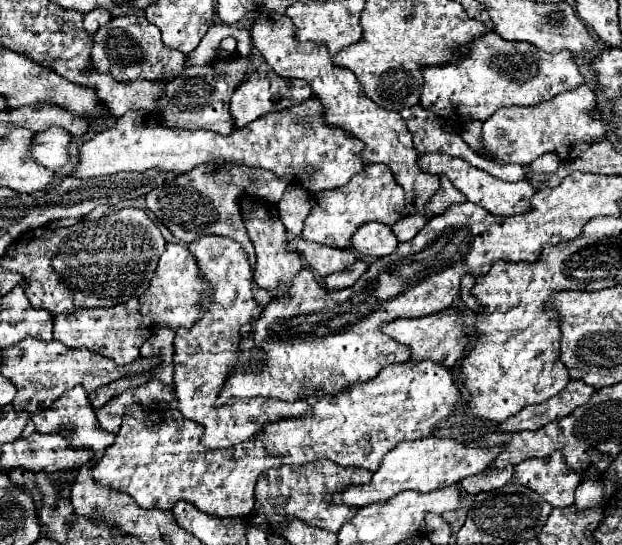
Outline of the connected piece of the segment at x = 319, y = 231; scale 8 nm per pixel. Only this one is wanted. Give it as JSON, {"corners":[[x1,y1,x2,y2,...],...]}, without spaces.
{"corners":[[369,164,345,186,311,194,311,214,305,220,301,236,309,242,331,248,351,248,351,236,355,234,355,228,367,222,381,222,393,226,405,216,405,192,403,188,399,188,399,184,395,184,391,170,385,164]]}

